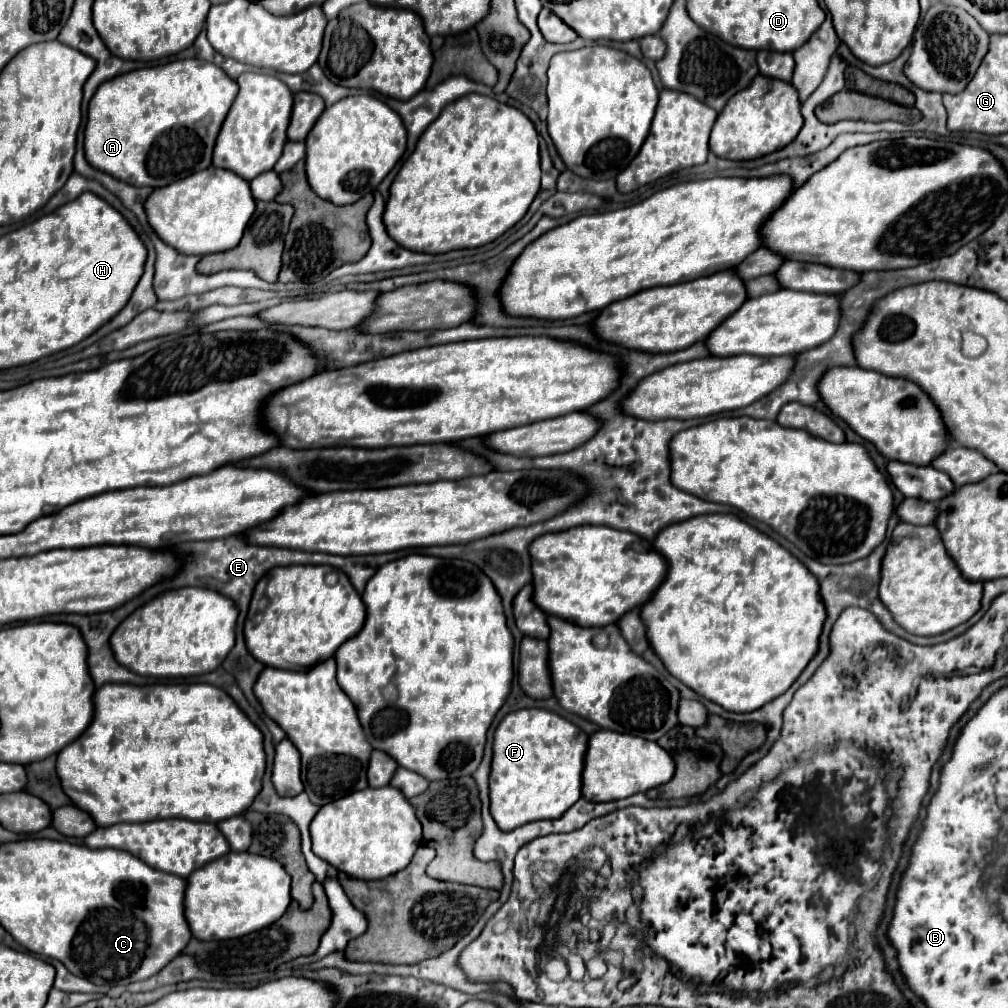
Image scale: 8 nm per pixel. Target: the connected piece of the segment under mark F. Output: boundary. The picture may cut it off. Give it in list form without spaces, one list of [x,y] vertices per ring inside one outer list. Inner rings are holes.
[[[518,709],[508,713],[494,733],[494,757],[490,765],[490,813],[502,831],[512,831],[538,819],[556,819],[582,797],[582,767],[588,735],[546,709]]]

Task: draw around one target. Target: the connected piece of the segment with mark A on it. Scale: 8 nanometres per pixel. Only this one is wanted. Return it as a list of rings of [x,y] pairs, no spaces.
[[[178,59],[104,81],[88,105],[88,123],[84,131],[86,161],[94,169],[136,187],[164,187],[188,177],[190,173],[202,171],[212,165],[212,149],[236,93],[238,85],[234,79],[230,79],[220,67],[208,65],[200,59]]]

